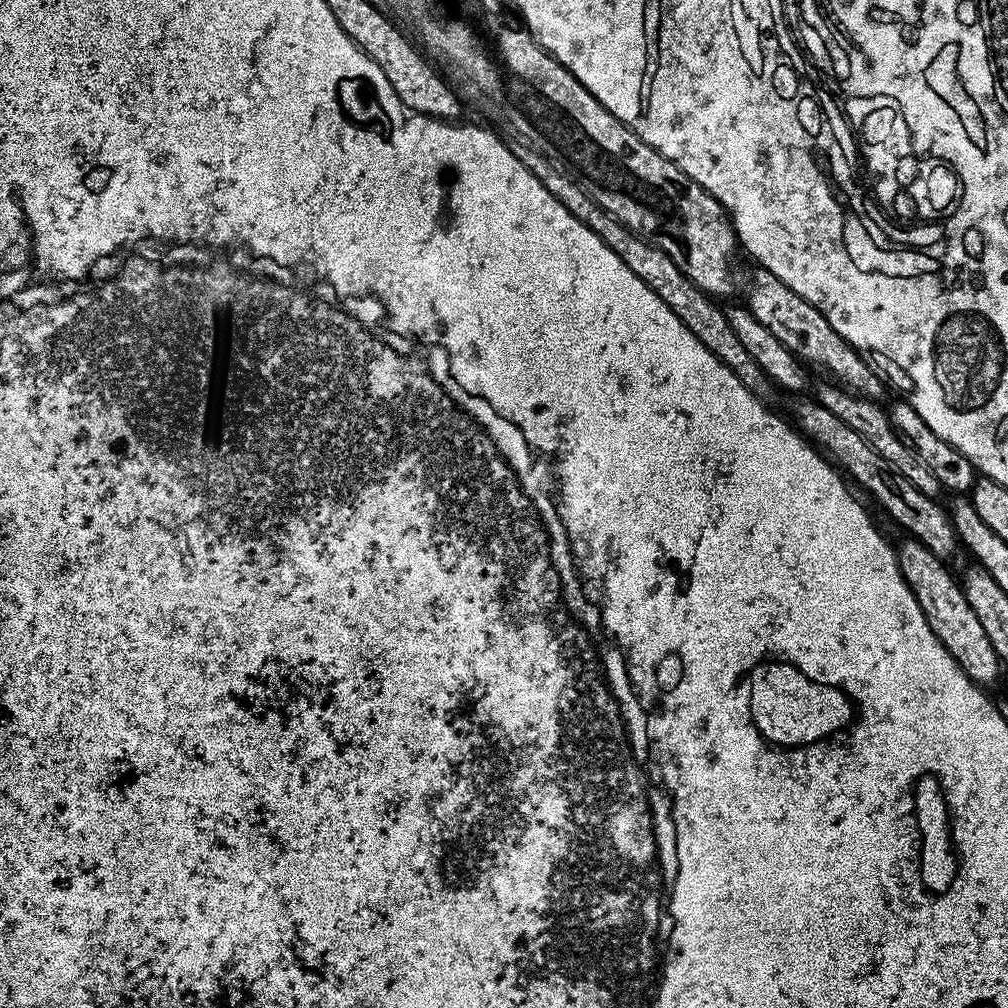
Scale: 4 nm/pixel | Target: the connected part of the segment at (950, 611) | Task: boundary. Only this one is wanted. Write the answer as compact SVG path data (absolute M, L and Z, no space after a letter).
M904 538L895 553L906 586L914 594L930 630L934 630L944 649L964 669L973 684L989 686L994 683L1002 671L1000 659L994 646L990 646L990 638L986 638L986 630L982 630L982 622L978 622L978 614L970 610L970 602L966 602L966 594L957 577L955 580L943 565L945 563L917 540Z

